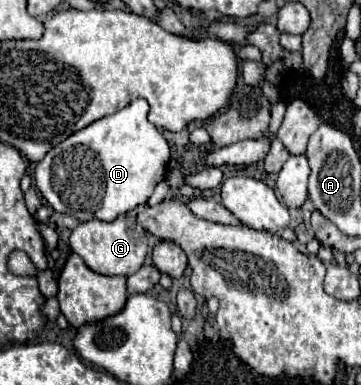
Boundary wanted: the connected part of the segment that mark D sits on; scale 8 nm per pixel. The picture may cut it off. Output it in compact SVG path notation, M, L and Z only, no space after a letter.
M138 98L138 100L132 100L128 106L124 106L122 110L92 122L84 130L72 134L70 138L54 146L42 158L42 162L38 162L34 170L34 184L38 192L44 196L44 200L56 212L74 216L80 222L92 220L92 218L112 222L120 214L126 214L140 204L146 204L154 192L154 186L164 180L166 166L170 160L168 142L164 140L162 132L148 122L146 116L148 116L148 102L144 98Z

